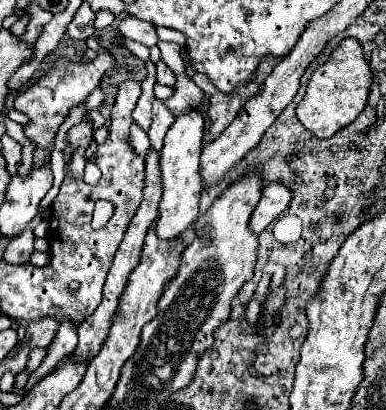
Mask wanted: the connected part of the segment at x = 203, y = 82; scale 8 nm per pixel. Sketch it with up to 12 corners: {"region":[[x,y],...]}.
{"region":[[264,55],[256,79],[222,93],[204,73],[194,83],[210,97],[208,131],[212,143],[260,93],[266,75],[282,59]]}

